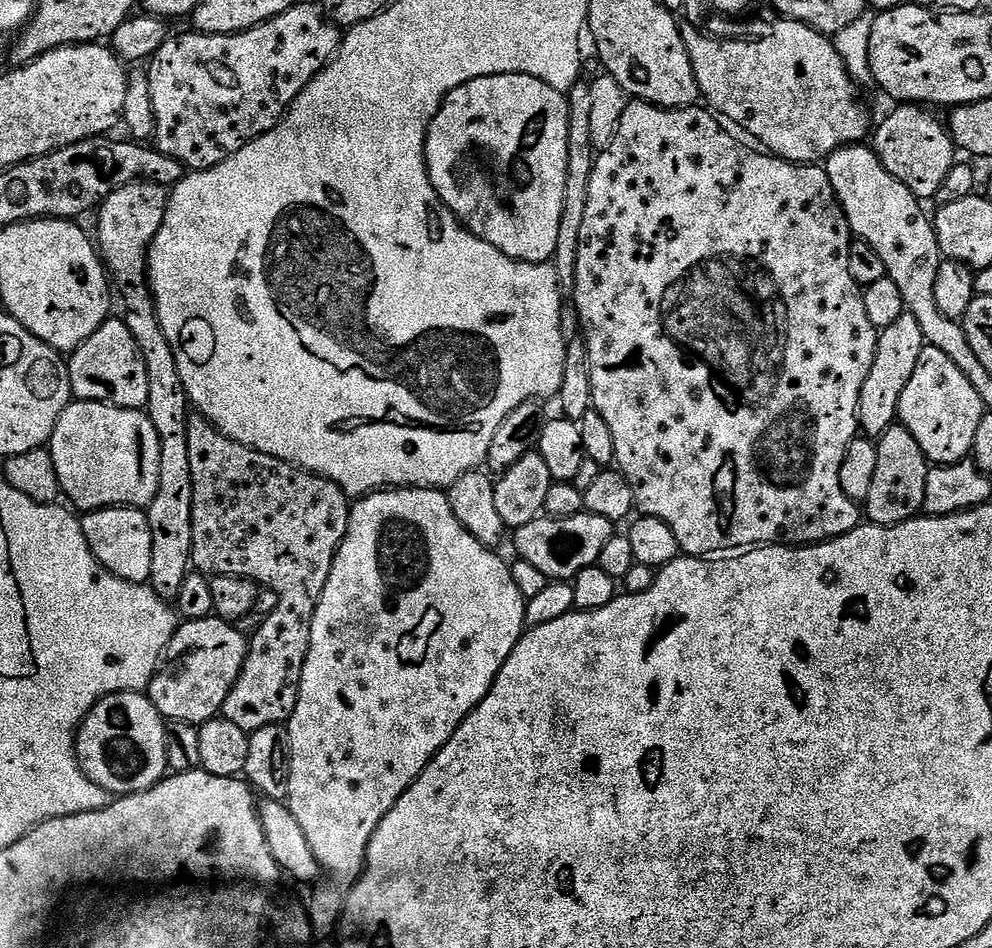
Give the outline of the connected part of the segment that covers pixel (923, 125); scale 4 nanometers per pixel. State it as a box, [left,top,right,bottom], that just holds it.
[870,103,958,202]

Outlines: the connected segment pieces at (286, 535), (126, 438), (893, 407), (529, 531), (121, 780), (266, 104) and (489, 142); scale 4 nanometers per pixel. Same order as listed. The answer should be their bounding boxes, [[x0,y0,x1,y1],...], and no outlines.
[[188,414,350,734],[50,400,160,513],[858,314,924,438],[515,511,614,581],[76,690,169,794],[146,2,342,170],[424,73,568,264]]

